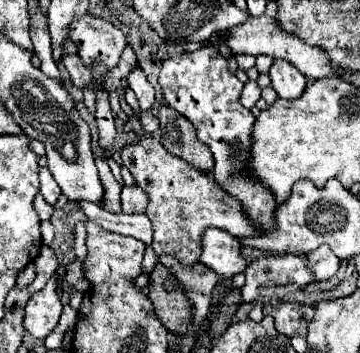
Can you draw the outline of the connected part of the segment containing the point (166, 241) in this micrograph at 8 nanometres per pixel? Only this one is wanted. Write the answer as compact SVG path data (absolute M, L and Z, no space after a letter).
M142 136L136 144L122 148L120 152L122 164L130 170L136 184L146 190L150 204L146 216L154 226L154 242L152 248L156 256L170 254L182 264L198 262L202 252L200 236L206 228L214 226L232 236L254 236L258 228L250 224L250 218L242 212L242 206L226 192L220 192L212 174L202 174L198 170L190 170L184 160L166 154L158 140L152 136Z

